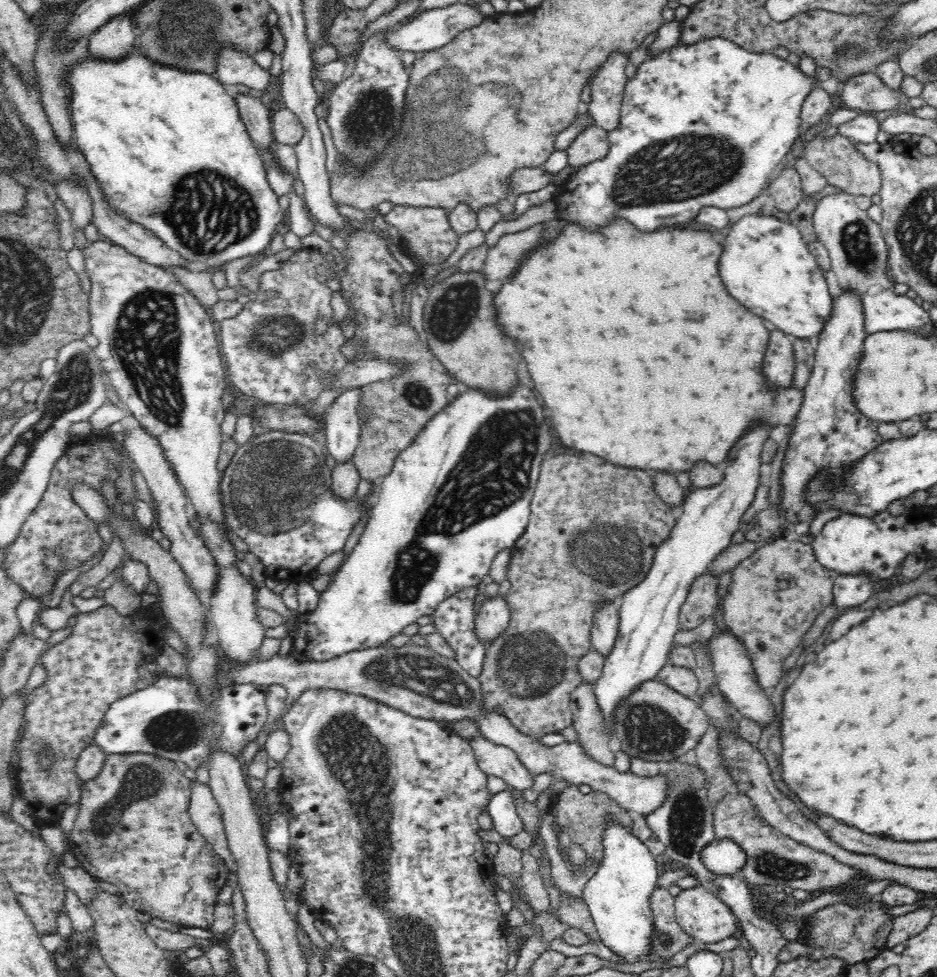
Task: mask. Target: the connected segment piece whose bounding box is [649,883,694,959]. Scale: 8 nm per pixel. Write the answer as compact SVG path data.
M656 883L650 893L649 903L656 923L655 958L672 958L694 940L676 922L675 896L670 894L669 889Z

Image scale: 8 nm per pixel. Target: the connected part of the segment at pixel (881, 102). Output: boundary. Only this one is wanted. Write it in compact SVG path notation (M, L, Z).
M874 73L859 74L840 85L841 97L848 109L878 116L896 111L899 91L884 85Z

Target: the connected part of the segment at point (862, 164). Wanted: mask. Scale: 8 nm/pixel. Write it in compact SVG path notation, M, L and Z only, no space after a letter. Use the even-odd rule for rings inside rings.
M834 134L833 136L817 136L805 145L802 157L820 172L828 185L843 190L853 196L869 196L880 194L881 175L877 165L870 162L866 155L856 146L856 142L848 137Z

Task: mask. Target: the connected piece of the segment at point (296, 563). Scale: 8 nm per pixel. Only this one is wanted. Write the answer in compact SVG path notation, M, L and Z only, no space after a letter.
M272 429L250 437L237 448L221 473L218 487L224 524L248 545L250 553L266 568L266 577L278 579L281 583L300 583L306 580L306 573L314 570L322 560L343 551L354 526L371 511L367 498L356 500L360 498L356 493L340 497L332 489L332 483L324 448L312 435Z

